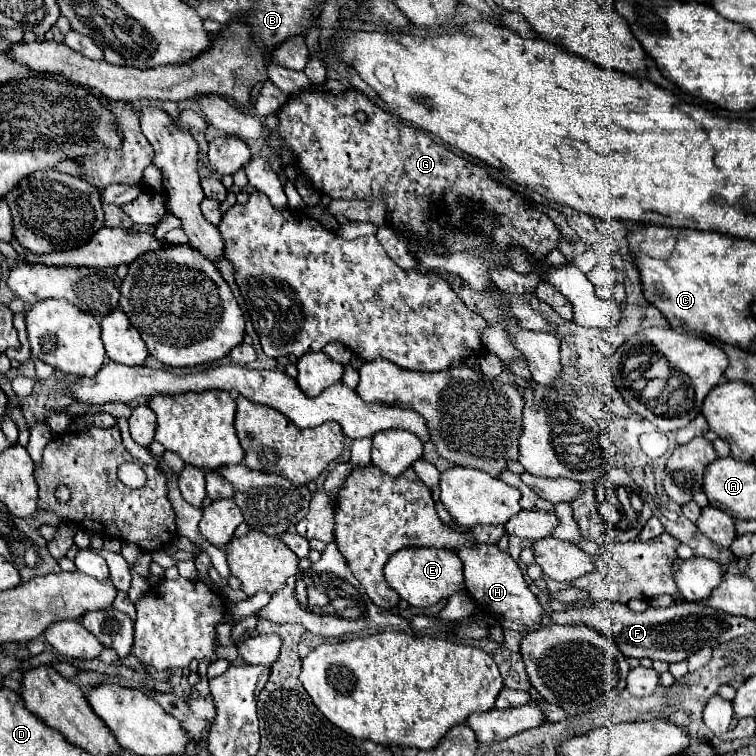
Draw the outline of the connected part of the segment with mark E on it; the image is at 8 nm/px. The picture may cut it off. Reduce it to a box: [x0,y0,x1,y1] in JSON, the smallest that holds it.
[385,547,465,607]

